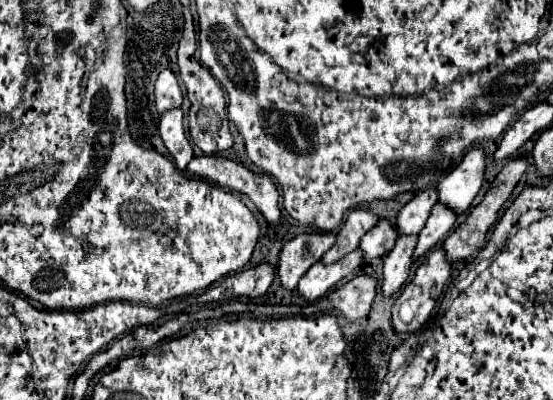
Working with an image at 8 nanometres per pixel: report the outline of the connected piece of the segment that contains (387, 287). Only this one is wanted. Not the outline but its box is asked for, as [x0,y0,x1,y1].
[382,235,418,297]

